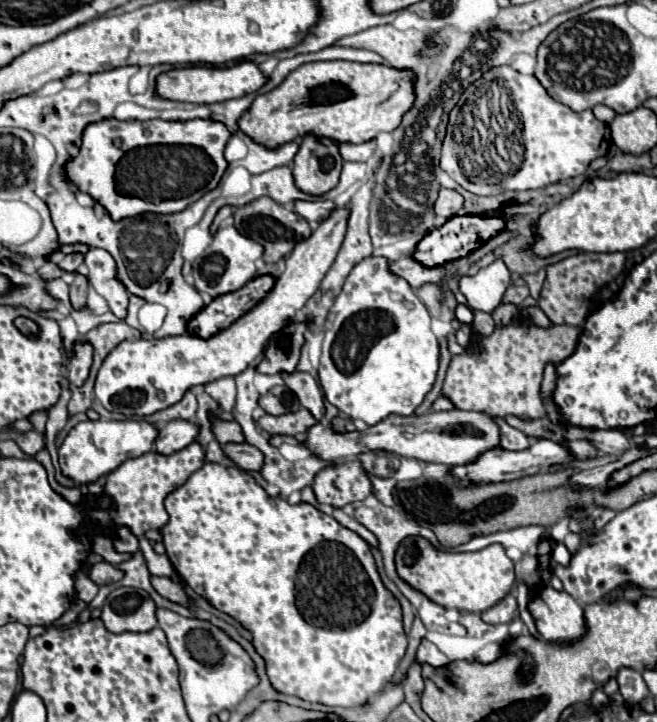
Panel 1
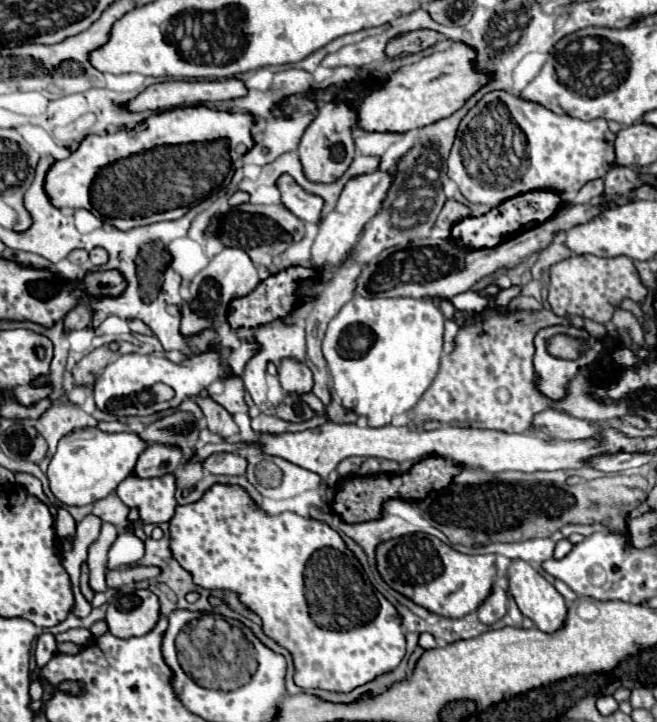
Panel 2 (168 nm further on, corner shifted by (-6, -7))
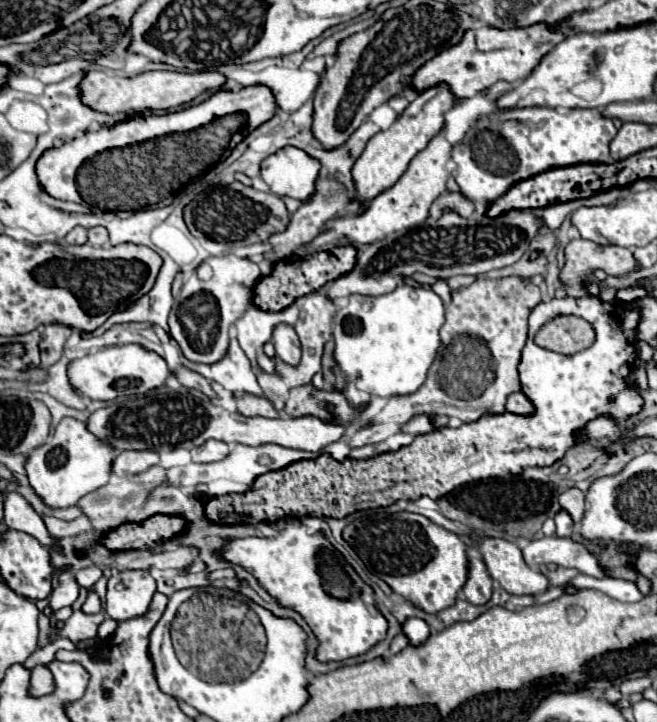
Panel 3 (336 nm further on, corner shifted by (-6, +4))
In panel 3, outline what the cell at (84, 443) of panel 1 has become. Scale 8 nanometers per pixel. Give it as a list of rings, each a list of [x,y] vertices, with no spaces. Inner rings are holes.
[[[63,418],[55,428],[49,440],[35,448],[25,458],[25,474],[31,488],[49,508],[69,508],[77,504],[79,498],[93,492],[95,488],[109,482],[111,476],[111,460],[115,450],[101,440],[95,440],[91,432],[87,432],[85,422]]]

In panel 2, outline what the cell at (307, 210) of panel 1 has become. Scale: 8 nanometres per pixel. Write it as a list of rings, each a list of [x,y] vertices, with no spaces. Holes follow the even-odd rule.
[[[283,175],[279,179],[279,191],[281,191],[281,201],[283,205],[297,215],[303,221],[309,223],[319,223],[321,219],[321,209],[323,209],[323,199],[319,199],[317,195],[307,195],[293,179],[287,179],[287,175]]]

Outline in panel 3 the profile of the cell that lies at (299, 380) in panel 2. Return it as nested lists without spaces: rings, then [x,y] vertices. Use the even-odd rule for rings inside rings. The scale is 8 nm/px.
[[[277,324],[273,328],[273,344],[277,356],[287,364],[299,364],[301,358],[301,344],[297,332],[289,324]]]

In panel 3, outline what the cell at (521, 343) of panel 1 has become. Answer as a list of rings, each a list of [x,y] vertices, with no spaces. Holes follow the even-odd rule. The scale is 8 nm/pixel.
[[[477,276],[477,280],[473,284],[463,286],[459,290],[451,290],[451,302],[445,306],[445,324],[441,328],[441,336],[443,336],[441,348],[437,352],[435,362],[431,364],[431,368],[427,372],[427,380],[413,394],[393,396],[387,402],[387,406],[377,416],[373,416],[369,420],[371,424],[367,428],[361,428],[363,424],[355,424],[355,436],[353,436],[351,444],[355,448],[357,446],[375,446],[375,452],[377,452],[375,456],[407,446],[413,441],[414,436],[401,432],[401,426],[415,414],[435,412],[435,414],[459,416],[463,422],[473,422],[477,418],[481,418],[483,414],[503,414],[507,396],[511,392],[521,390],[519,388],[517,364],[519,364],[521,350],[523,350],[523,346],[527,342],[527,318],[529,318],[529,312],[539,302],[541,302],[539,286],[535,286],[531,282],[531,278],[523,278],[523,276],[505,276],[505,278],[481,278],[481,276]],[[455,328],[467,328],[467,336],[459,336],[455,332]],[[459,350],[473,350],[473,370],[471,370],[471,366],[467,366],[467,360],[465,360],[467,356],[457,354]]]

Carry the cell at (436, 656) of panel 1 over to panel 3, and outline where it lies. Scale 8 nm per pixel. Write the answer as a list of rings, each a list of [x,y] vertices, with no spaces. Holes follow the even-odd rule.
[[[407,618],[403,622],[403,634],[409,638],[411,646],[419,646],[419,644],[423,644],[429,638],[431,630],[429,630],[425,620],[421,620],[421,618]]]

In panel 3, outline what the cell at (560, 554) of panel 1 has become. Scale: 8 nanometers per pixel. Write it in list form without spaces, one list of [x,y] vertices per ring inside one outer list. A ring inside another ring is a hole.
[[[567,510],[557,512],[557,516],[555,516],[555,524],[557,524],[557,534],[559,534],[559,536],[571,536],[573,526],[575,526]]]

